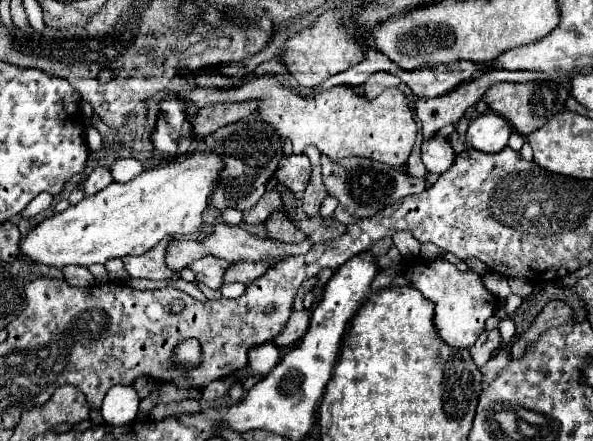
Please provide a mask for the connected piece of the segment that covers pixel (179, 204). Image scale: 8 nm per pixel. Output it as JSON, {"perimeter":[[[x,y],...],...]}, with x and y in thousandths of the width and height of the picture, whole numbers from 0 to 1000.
{"perimeter":[[[329,340],[329,345],[319,345],[315,358],[309,363],[288,358],[282,367],[272,367],[268,376],[231,395],[214,417],[191,413],[167,440],[140,449],[133,463],[116,467],[103,485],[89,485],[35,544],[35,571],[59,594],[93,603],[93,608],[106,608],[113,599],[153,603],[153,599],[177,599],[180,590],[201,585],[201,580],[245,576],[265,549],[295,531],[336,526],[336,517],[342,512],[342,481],[352,467],[352,449],[363,431],[369,385],[376,385],[376,367],[369,349],[356,349],[352,340]]]}

